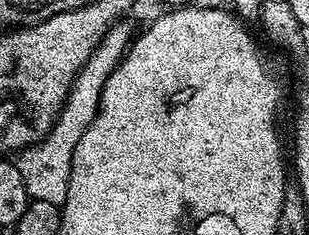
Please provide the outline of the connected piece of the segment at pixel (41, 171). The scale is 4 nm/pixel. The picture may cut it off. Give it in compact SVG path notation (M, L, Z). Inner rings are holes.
M126 19L115 22L113 28L102 37L96 51L89 57L88 63L85 64L84 68L78 73L77 79L74 80L67 101L63 105L63 109L49 135L38 145L27 148L21 154L21 157L23 157L17 162L17 167L31 200L50 202L53 205L61 205L66 201L71 159L76 143L79 142L80 136L98 112L99 95L102 93L104 83L131 44L134 30L132 31L128 22L129 20Z

